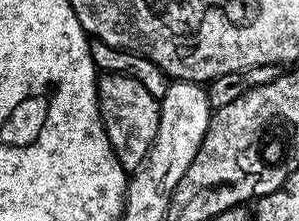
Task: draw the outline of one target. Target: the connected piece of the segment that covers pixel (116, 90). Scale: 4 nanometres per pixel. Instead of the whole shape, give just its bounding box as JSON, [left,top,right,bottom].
[95,72,160,174]

